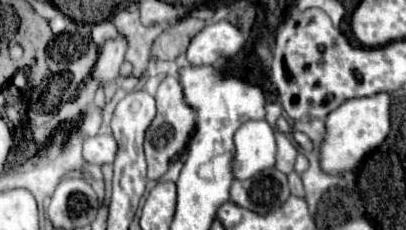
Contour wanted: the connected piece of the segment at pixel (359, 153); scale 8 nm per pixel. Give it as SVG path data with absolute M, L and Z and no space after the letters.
M380 91L378 95L370 95L366 99L348 99L334 109L326 119L328 137L320 151L322 169L328 173L344 173L354 169L372 149L376 149L390 133L390 103L390 93Z

